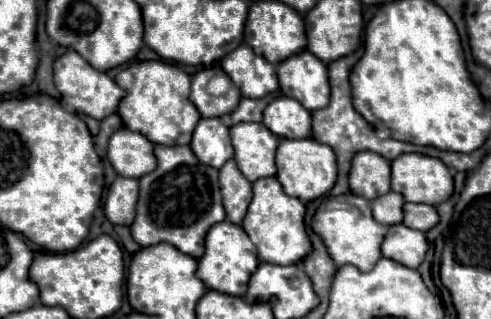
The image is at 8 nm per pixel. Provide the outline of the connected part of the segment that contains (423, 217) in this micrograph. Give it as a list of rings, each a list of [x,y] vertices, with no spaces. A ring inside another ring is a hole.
[[[406,204],[404,206],[404,224],[414,230],[428,232],[440,220],[436,208],[428,204]]]

